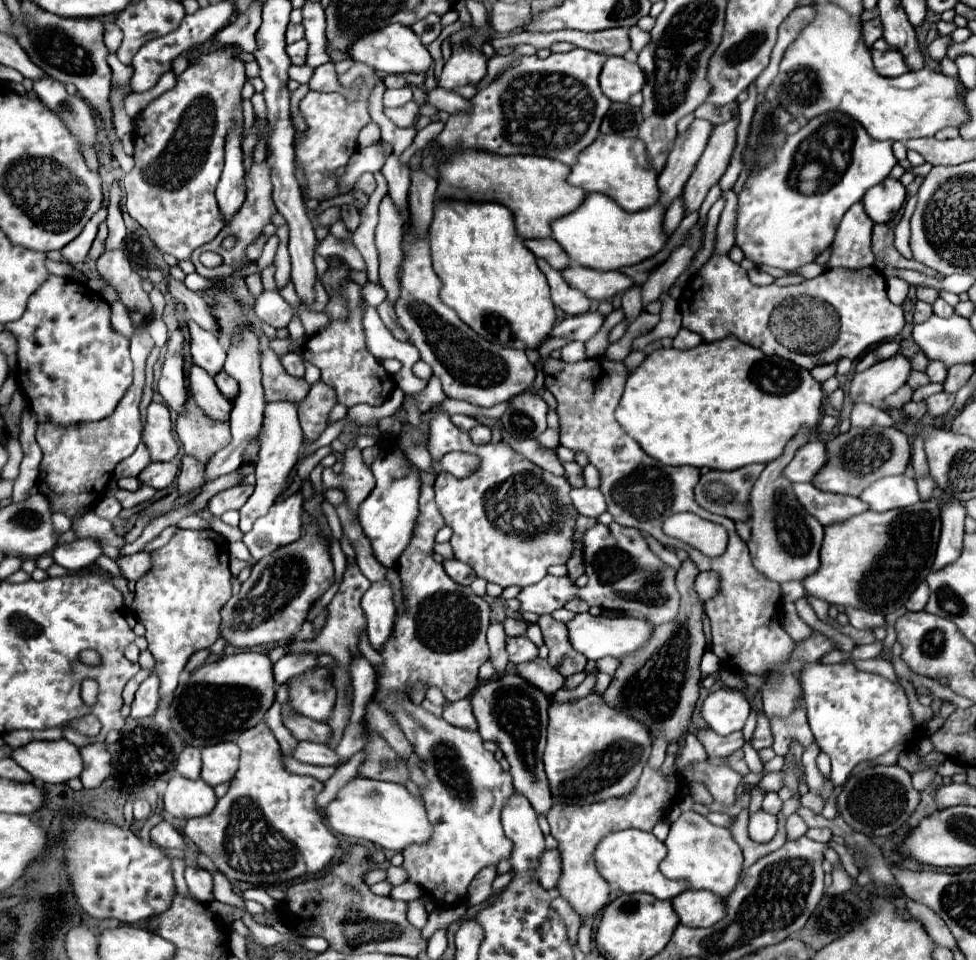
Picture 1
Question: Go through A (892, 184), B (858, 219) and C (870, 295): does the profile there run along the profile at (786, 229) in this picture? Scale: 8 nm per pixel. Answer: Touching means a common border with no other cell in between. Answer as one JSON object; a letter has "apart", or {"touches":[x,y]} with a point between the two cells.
{"A":{"touches":[873,186]},"B":{"touches":[841,220]},"C":{"touches":[734,220]}}

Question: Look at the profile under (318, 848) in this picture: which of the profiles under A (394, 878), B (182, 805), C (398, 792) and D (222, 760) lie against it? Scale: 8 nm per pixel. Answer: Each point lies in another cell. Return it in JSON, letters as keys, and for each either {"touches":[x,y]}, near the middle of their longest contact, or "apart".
{"A":"apart","B":{"touches":[205,814]},"C":{"touches":[327,823]},"D":{"touches":[239,760]}}

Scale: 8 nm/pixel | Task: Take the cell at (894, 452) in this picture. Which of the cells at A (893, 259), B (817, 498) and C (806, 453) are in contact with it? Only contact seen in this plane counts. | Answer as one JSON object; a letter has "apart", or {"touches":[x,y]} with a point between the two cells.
{"A":"apart","B":{"touches":[832,492]},"C":{"touches":[823,464]}}

